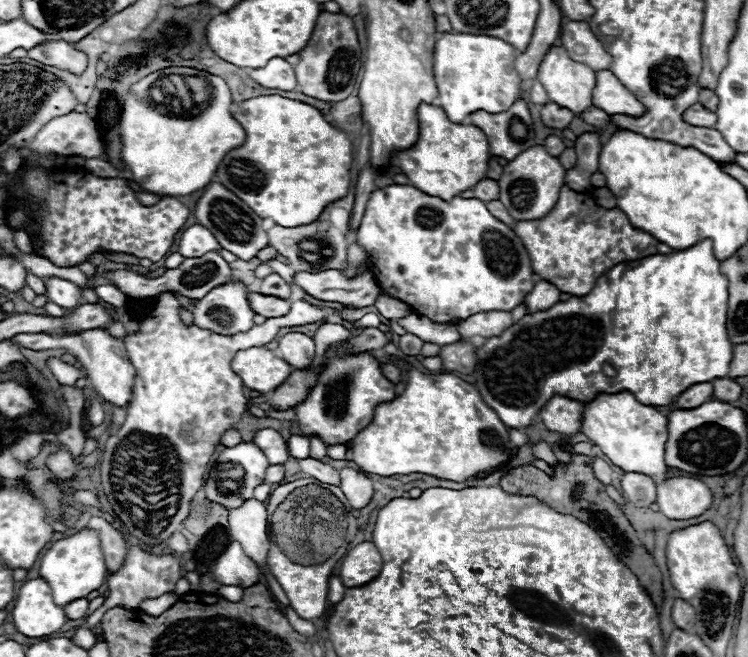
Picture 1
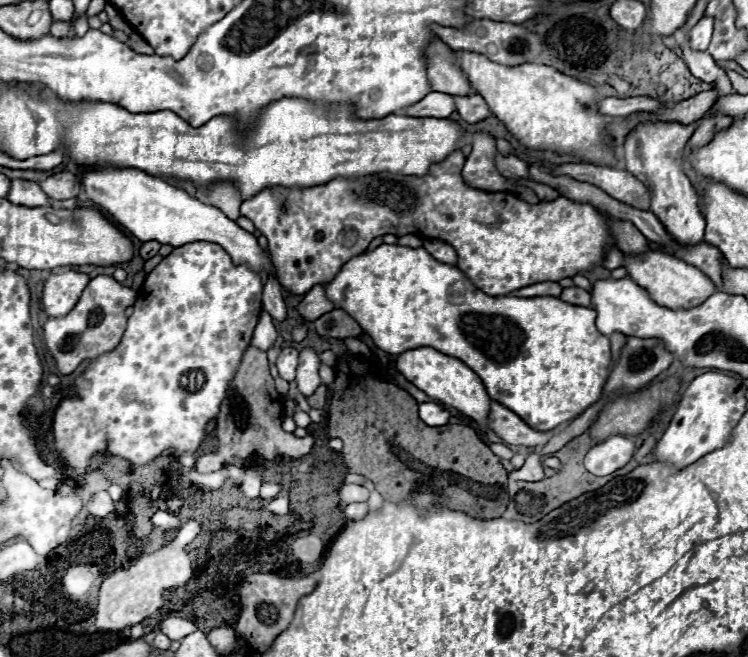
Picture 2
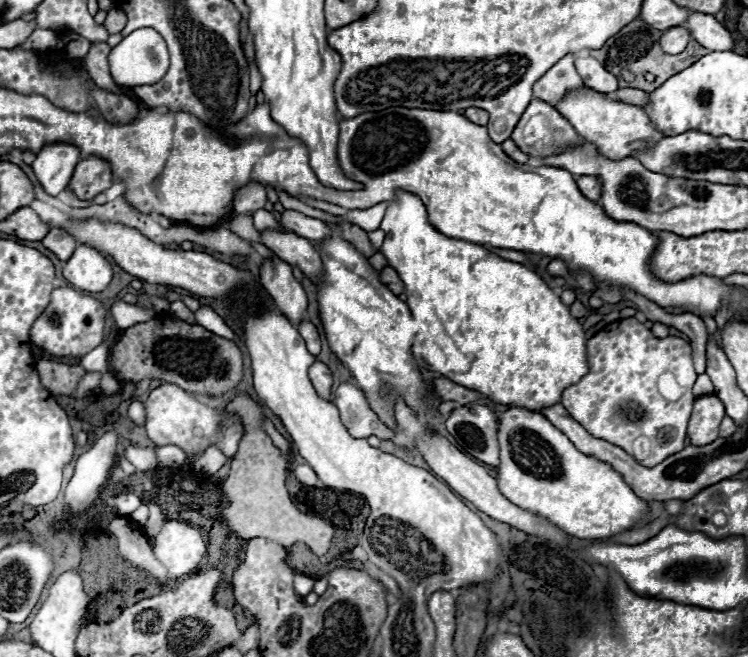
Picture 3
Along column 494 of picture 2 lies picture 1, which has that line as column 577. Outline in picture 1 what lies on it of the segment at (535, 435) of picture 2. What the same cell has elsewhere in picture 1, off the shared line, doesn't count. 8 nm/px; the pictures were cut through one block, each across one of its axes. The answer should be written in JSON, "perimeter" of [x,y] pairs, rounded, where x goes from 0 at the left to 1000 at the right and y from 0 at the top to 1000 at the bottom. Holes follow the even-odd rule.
{"perimeter":[[[741,603],[725,624],[722,636],[727,648],[738,658],[765,664],[773,661],[778,651],[778,615],[754,603]]]}

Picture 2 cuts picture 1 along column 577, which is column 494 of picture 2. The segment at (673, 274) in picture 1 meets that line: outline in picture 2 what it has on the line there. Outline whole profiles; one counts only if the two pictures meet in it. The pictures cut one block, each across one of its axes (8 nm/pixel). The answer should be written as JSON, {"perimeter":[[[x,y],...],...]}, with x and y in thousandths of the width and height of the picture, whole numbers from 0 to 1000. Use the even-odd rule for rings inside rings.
{"perimeter":[[[508,371],[495,384],[473,390],[433,432],[433,441],[447,466],[465,475],[508,533],[532,539],[559,527],[578,527],[591,539],[618,548],[644,575],[658,609],[693,630],[714,654],[741,654],[773,636],[805,603],[816,560],[816,518],[797,502],[791,469],[767,466],[735,451],[652,451],[610,405],[586,399],[567,377],[529,371]],[[615,426],[620,432],[610,435]]]}

